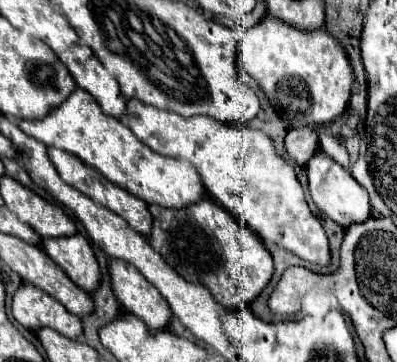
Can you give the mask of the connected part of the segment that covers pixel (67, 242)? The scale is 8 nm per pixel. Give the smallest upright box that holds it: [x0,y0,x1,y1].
[44,234,100,292]

